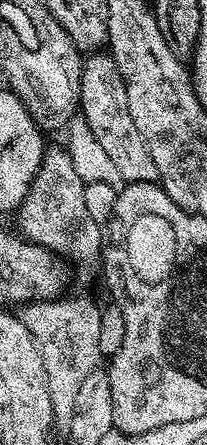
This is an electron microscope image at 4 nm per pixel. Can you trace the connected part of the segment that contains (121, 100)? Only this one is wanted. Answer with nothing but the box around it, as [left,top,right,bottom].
[79,49,161,183]

